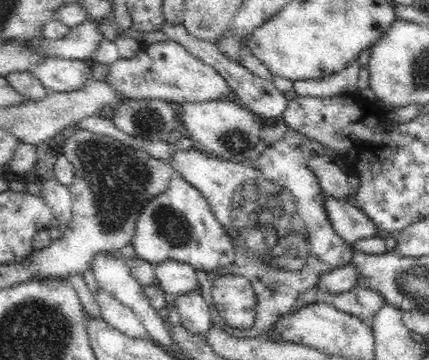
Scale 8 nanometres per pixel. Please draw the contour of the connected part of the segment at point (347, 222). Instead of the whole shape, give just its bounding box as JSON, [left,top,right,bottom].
[322,191,383,243]

